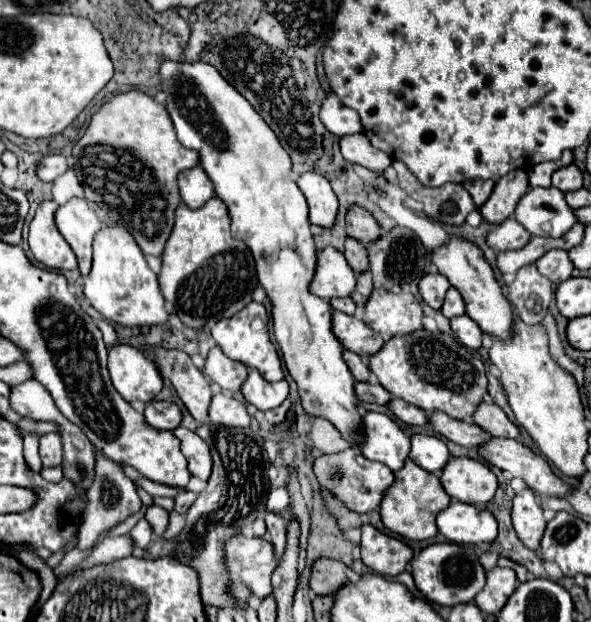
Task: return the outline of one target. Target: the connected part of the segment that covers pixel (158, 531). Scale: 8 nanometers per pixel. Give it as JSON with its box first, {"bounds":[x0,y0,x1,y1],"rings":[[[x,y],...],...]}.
{"bounds":[145,506,169,538],"rings":[[[151,506],[151,508],[147,508],[145,518],[147,518],[147,522],[151,524],[153,534],[155,534],[157,538],[163,536],[163,532],[167,530],[167,524],[169,524],[169,512],[163,510],[163,508],[159,508],[159,506]]]}

